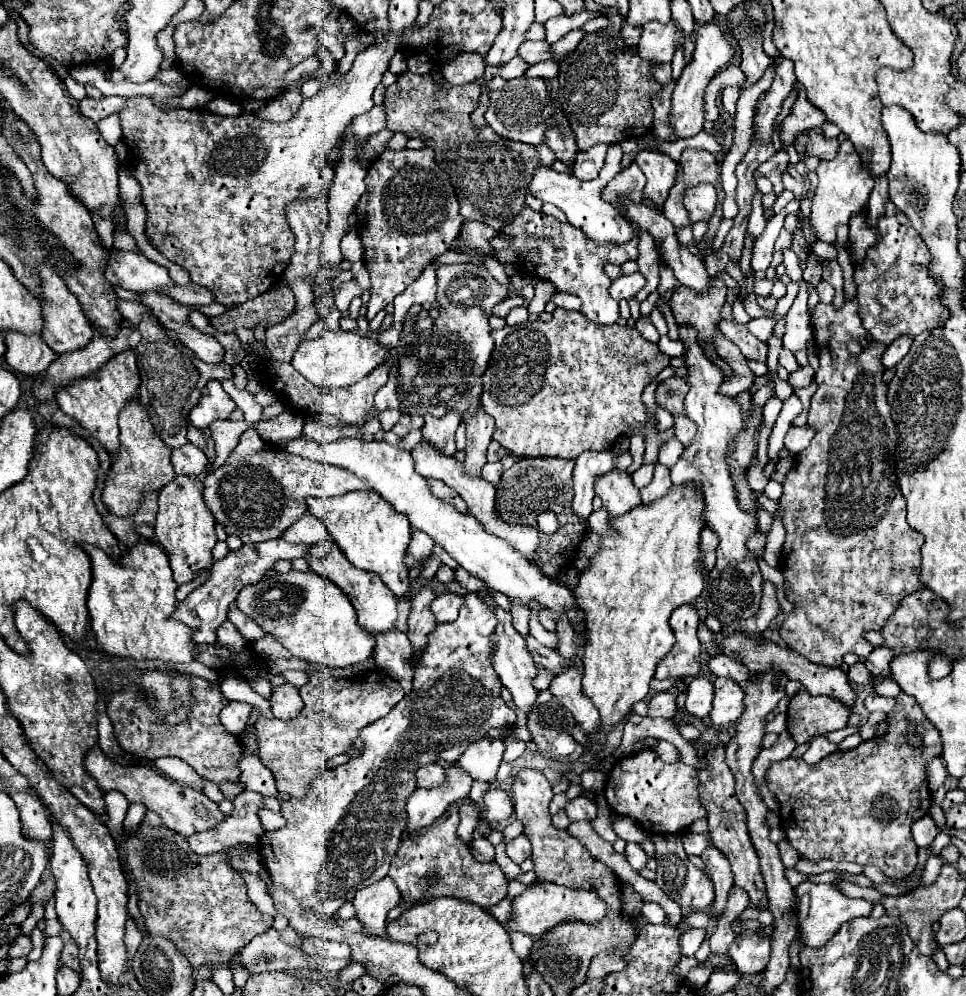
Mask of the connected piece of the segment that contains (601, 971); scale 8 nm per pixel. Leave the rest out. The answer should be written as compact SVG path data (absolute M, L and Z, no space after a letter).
M601 954L601 956L595 956L591 966L589 966L589 972L587 972L587 978L589 980L597 980L597 978L605 978L609 976L611 972L617 972L625 968L625 960L623 960L623 954L615 954L615 956L609 956L609 954Z

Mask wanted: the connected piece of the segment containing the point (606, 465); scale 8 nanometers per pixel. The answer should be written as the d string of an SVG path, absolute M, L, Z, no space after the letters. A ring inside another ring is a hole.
M605 450L605 452L583 452L575 460L573 468L573 484L575 484L575 498L573 498L573 512L585 522L591 514L591 500L595 496L593 484L597 476L603 472L615 470L613 460L619 456L619 450Z

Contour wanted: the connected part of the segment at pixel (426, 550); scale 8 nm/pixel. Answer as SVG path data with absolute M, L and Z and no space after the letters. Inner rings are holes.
M413 532L411 534L411 544L407 548L407 556L405 556L405 564L407 568L415 568L419 566L421 562L425 562L429 556L431 556L431 550L433 550L435 542L431 536L427 536L425 532Z

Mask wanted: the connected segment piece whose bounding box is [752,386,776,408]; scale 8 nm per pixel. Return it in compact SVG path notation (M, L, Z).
M763 386L760 390L758 390L753 395L753 408L763 408L765 405L765 402L771 398L771 396L776 395L774 390L771 390L767 386Z

